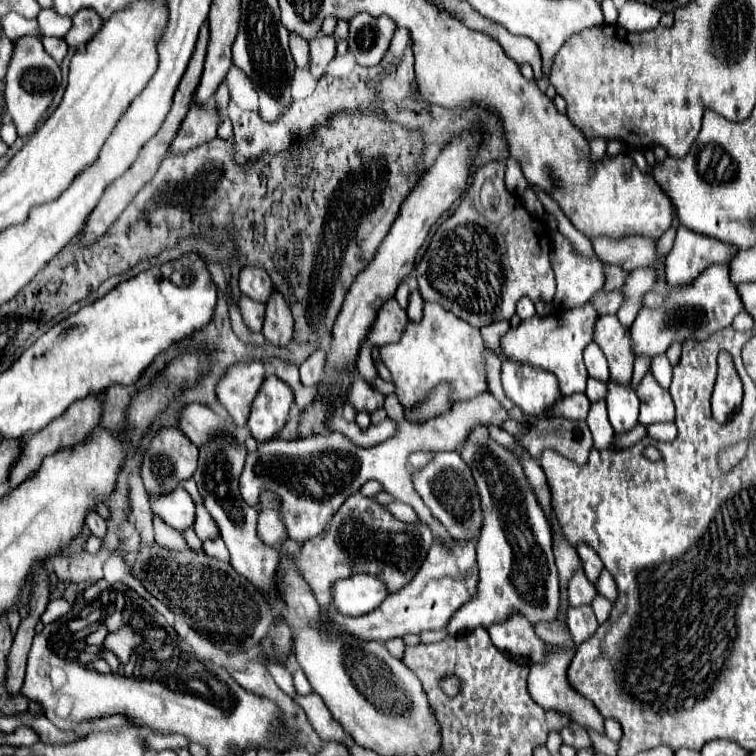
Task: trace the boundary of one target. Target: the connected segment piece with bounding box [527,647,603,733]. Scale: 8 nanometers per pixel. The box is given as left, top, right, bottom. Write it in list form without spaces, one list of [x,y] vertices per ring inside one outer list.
[[[551,647],[545,663],[531,665],[531,671],[529,671],[529,677],[527,677],[527,689],[531,693],[531,699],[535,699],[535,703],[539,703],[543,709],[563,713],[563,715],[571,717],[571,721],[603,733],[603,717],[601,717],[601,713],[595,709],[595,705],[589,699],[585,699],[575,689],[571,689],[571,685],[567,681],[567,669],[569,669],[575,652],[575,648],[557,649],[557,647]]]

